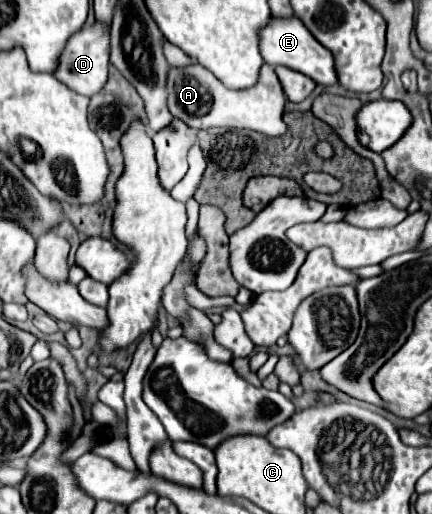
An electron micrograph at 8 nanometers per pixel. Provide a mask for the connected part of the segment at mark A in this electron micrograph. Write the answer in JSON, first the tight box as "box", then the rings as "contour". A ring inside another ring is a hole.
{"box":[168,64,286,138],"contour":[[[192,64],[186,68],[172,68],[168,82],[168,108],[174,118],[180,118],[188,126],[196,130],[208,128],[246,128],[260,132],[270,138],[280,138],[286,134],[284,122],[284,106],[286,96],[280,86],[274,68],[264,64],[260,70],[260,80],[256,86],[246,90],[230,90],[204,66]]]}

